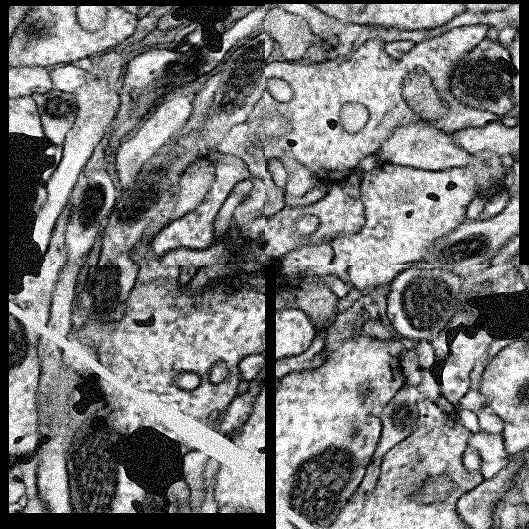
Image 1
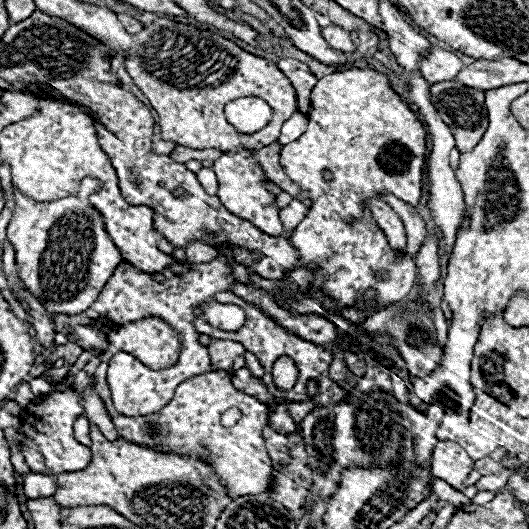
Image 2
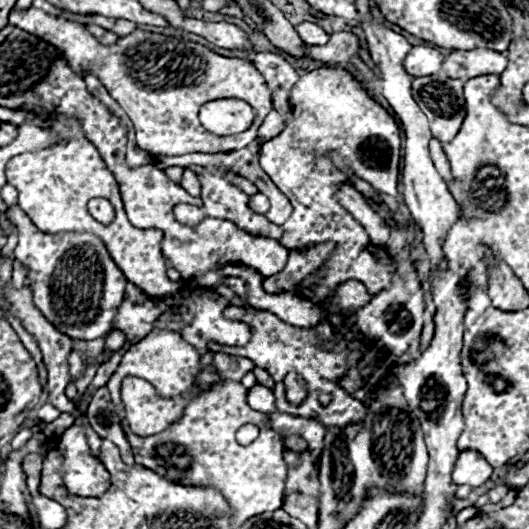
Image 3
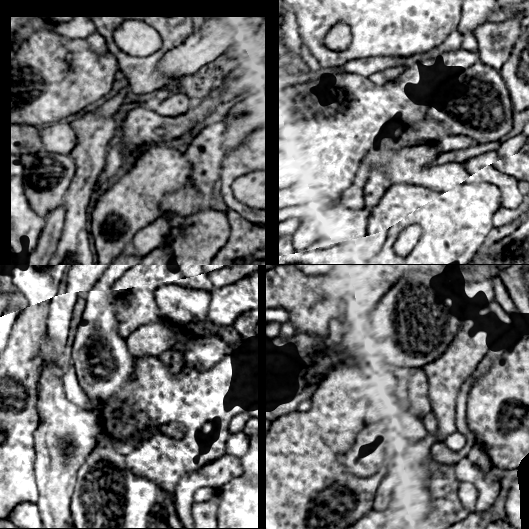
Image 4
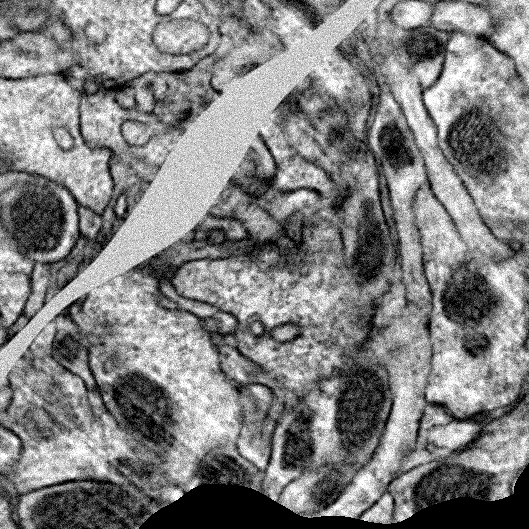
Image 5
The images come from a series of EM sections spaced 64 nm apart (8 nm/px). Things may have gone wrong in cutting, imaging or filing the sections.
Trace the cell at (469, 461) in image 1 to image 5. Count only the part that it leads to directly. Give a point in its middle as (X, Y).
(1, 400)

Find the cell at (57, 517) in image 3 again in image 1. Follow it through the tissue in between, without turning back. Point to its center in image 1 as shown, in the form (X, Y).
(476, 506)

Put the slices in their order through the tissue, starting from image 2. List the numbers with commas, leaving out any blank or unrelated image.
2, 3, 4, 5, 1

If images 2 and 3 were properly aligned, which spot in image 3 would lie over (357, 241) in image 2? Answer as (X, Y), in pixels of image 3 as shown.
(340, 239)

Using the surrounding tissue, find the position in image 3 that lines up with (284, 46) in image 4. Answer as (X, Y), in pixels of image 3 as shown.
(200, 6)

